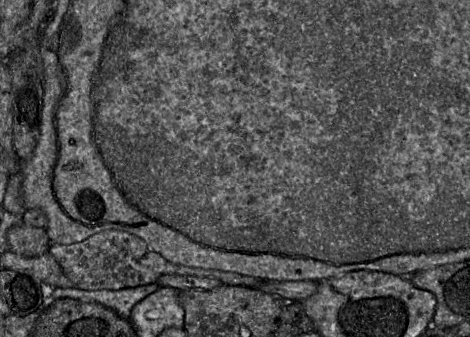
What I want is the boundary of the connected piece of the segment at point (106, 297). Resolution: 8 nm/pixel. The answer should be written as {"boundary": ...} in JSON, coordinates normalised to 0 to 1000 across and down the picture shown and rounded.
{"boundary":[[[334,840],[264,855],[255,861],[172,861],[166,855],[111,855],[91,849],[89,914],[111,902],[121,887],[149,884],[174,896],[211,899],[262,947],[274,947],[283,911],[338,855]]]}

